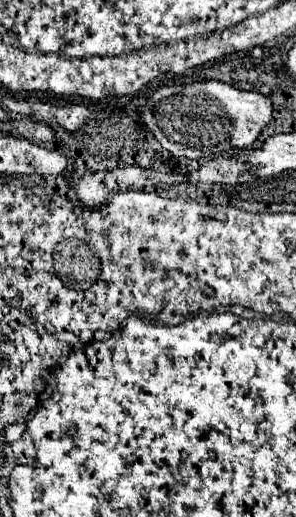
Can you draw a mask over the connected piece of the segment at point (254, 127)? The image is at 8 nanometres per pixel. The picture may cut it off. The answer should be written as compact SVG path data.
M206 80L186 86L162 86L148 96L140 112L148 130L172 156L202 160L232 156L238 150L250 148L272 118L272 102L258 92L244 92L230 84Z

